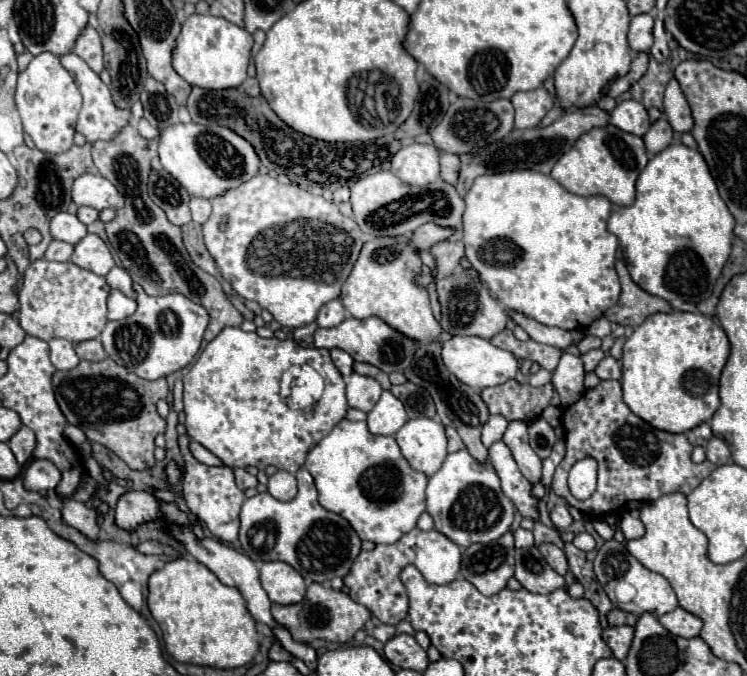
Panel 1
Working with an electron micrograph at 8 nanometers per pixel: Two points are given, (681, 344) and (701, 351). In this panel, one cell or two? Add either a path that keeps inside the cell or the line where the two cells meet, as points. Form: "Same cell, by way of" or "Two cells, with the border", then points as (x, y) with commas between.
Same cell, by way of (692, 351)

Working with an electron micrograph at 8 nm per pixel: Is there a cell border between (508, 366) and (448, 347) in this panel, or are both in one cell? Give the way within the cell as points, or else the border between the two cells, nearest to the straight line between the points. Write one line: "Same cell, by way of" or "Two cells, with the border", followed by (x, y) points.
Same cell, by way of (457, 356)

